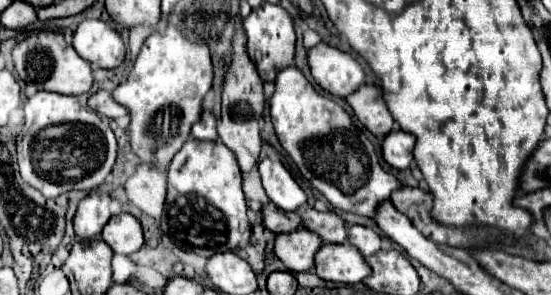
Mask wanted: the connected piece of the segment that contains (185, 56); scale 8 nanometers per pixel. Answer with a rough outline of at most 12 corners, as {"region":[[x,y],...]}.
{"region":[[172,26],[112,98],[130,146],[166,172],[200,120],[212,62]]}

